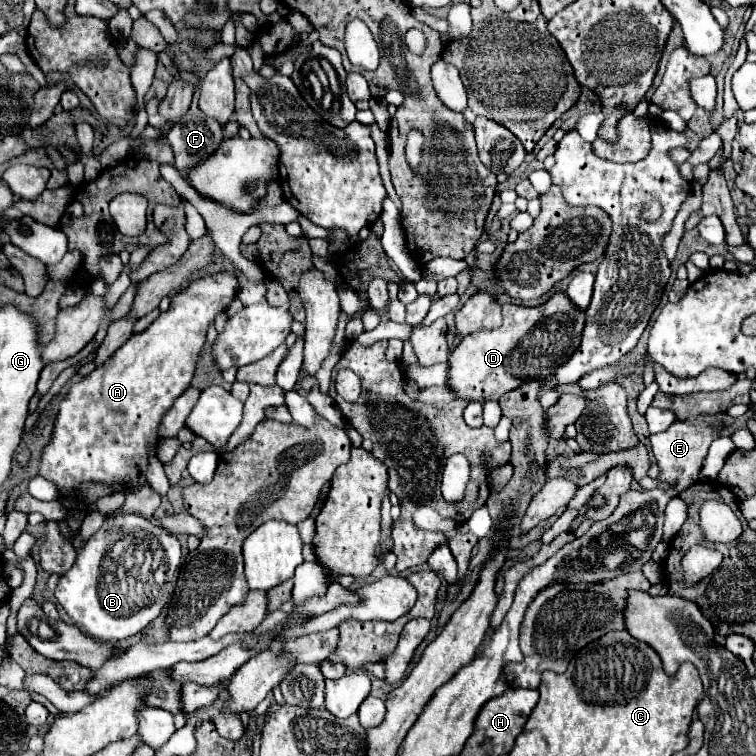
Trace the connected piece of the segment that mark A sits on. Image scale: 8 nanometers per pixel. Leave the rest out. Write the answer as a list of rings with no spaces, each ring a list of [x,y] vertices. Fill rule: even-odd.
[[[227,272],[205,276],[193,282],[189,288],[171,298],[169,310],[159,314],[159,318],[145,332],[133,334],[102,366],[71,386],[69,394],[65,394],[61,400],[51,440],[43,448],[37,468],[43,478],[51,480],[57,486],[61,496],[75,496],[83,482],[103,482],[111,488],[119,486],[121,490],[125,490],[125,486],[127,490],[147,486],[145,474],[149,468],[149,452],[159,444],[159,424],[167,410],[173,406],[175,398],[191,386],[195,362],[205,342],[205,332],[215,314],[225,310],[235,294],[237,278]]]

